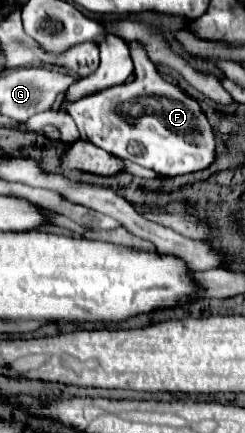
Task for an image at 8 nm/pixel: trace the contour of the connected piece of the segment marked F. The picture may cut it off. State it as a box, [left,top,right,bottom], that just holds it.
[69,42,217,177]

